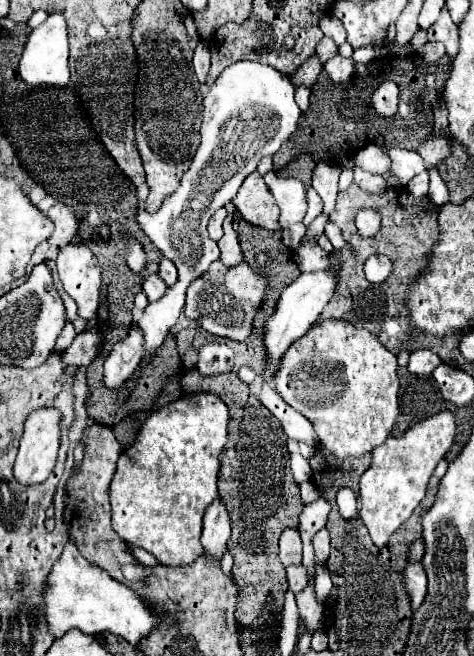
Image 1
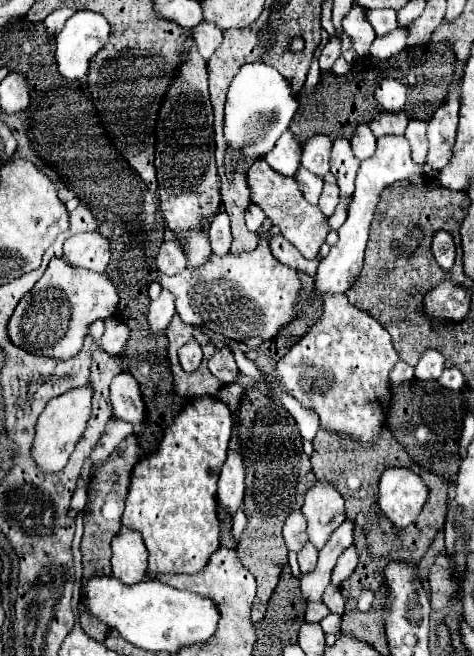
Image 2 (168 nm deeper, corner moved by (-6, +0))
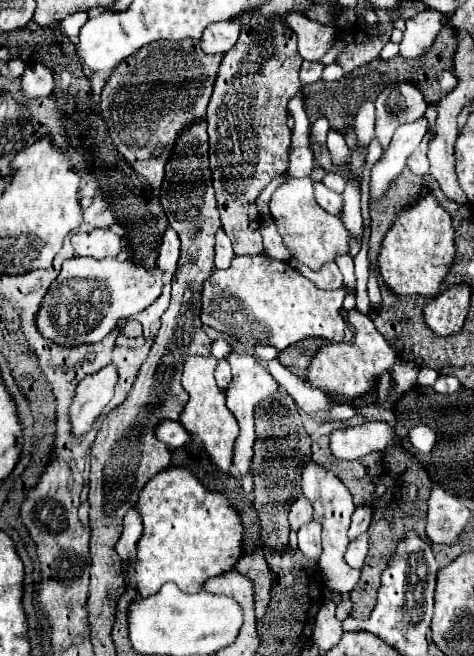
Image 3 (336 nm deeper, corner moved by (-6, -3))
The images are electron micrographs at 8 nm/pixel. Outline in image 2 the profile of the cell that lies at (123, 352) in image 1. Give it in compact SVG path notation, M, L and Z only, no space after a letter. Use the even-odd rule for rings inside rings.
M121 372L111 382L111 404L113 416L133 422L135 426L145 424L145 404L139 392L139 384L133 374Z

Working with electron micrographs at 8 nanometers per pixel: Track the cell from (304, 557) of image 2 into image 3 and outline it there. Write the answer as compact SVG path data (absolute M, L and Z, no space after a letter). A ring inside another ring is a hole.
M315 519L299 529L299 549L311 561L317 561L321 555L321 523Z

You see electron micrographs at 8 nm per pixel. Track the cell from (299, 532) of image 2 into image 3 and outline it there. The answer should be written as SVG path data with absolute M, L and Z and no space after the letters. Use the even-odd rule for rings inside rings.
M303 493L297 497L297 501L293 503L291 507L291 513L289 513L289 521L291 521L291 529L299 529L301 525L309 523L313 519L313 507L309 501L305 501Z

